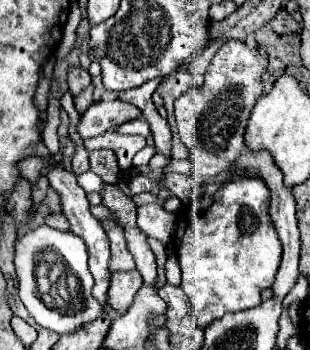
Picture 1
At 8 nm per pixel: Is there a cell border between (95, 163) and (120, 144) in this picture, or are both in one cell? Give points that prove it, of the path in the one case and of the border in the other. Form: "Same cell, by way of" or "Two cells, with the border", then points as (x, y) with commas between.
Two cells, with the border (90, 151), (95, 151), (96, 149), (111, 149), (116, 154), (118, 165), (125, 174)

